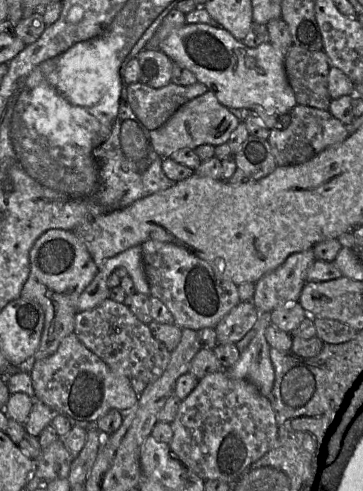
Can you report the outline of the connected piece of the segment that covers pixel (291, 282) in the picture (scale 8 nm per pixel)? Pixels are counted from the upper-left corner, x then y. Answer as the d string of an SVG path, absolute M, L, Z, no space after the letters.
M312 249L293 253L275 270L254 283L252 303L260 314L299 300L309 267L316 261Z

